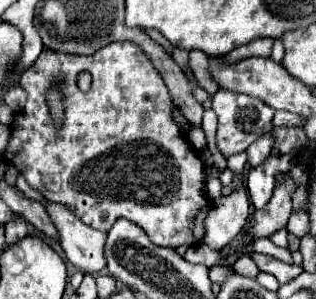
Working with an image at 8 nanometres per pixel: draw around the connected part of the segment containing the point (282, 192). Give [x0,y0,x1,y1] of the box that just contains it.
[249,173,297,239]

